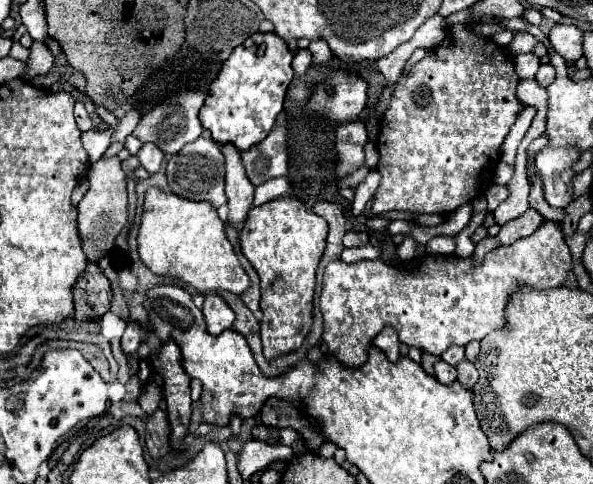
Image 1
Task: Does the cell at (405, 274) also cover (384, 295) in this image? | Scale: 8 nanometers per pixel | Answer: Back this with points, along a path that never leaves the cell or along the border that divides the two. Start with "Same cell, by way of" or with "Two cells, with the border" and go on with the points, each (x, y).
Same cell, by way of (375, 291)

